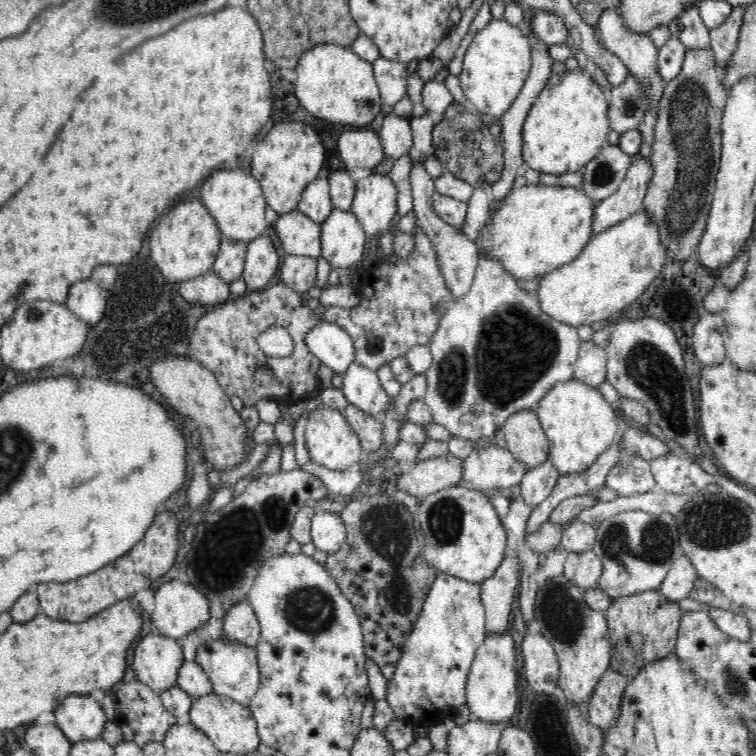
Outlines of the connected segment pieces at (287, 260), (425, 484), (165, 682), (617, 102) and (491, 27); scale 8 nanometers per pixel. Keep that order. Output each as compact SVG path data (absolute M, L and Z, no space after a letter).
M286 255L280 264L280 280L286 286L299 293L316 286L317 258L311 256Z
M449 454L432 460L417 461L412 469L397 478L397 490L421 500L442 489L456 486L462 465L461 459Z
M154 630L136 644L131 659L135 680L158 693L177 686L178 670L185 662L176 639Z
M629 70L626 80L620 86L611 88L608 101L609 128L620 134L627 130L636 130L644 118L644 113L649 109L649 102L645 99L641 84L636 82Z
M504 18L490 19L468 45L462 66L459 79L469 105L482 114L502 117L518 96L531 69L531 44L526 31Z

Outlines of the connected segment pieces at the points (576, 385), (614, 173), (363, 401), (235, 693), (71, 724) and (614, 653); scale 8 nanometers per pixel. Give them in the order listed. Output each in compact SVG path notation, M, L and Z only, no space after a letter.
M572 378L557 382L534 409L549 442L549 460L561 475L584 472L607 452L618 432L619 420L597 387Z
M605 144L582 170L584 176L582 191L595 203L617 193L630 169L631 158L632 156L626 154L618 144Z
M352 362L348 370L343 373L341 389L349 404L357 406L362 412L371 414L372 418L380 419L380 414L388 410L390 396L384 390L374 370Z
M224 634L222 639L202 644L196 650L195 661L203 668L203 672L209 677L213 693L235 703L248 707L254 699L261 682L260 667L257 662L257 650L248 646L230 641Z
M91 695L66 697L54 710L56 725L70 742L101 738L107 719L101 703Z
M646 591L628 598L617 599L607 610L611 671L618 672L626 678L634 678L642 668L659 659L666 659L675 652L675 640L683 612L680 611L678 603L667 602L659 591Z

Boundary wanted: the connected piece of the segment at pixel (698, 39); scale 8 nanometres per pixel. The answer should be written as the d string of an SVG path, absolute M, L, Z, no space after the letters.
M686 7L677 17L669 22L672 37L678 37L687 49L710 47L709 28L703 23L697 7Z

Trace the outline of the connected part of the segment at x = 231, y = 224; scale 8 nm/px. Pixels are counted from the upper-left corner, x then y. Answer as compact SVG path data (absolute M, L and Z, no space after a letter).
M243 170L218 172L202 184L198 200L210 213L222 238L248 244L266 234L266 200L258 181L251 174L246 174Z

